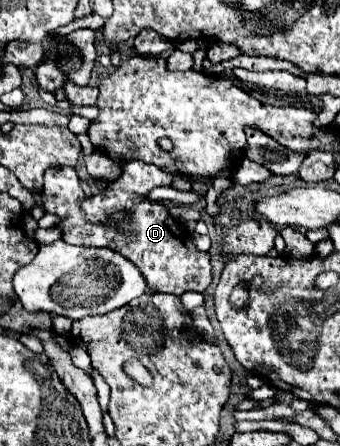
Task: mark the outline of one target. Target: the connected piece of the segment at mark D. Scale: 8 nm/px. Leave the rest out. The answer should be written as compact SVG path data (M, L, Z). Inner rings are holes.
M129 161L123 165L123 173L117 181L109 183L99 195L87 197L81 191L81 183L73 167L49 167L45 171L45 185L41 189L41 199L47 213L63 217L59 227L63 229L63 241L81 247L109 247L125 255L143 277L153 285L157 293L181 295L185 291L203 293L211 283L211 263L209 255L195 249L191 243L191 233L173 219L165 205L147 201L147 193L161 185L171 185L175 177L171 173L161 173L155 165L143 161ZM113 211L129 213L129 221L121 225L109 225L107 219Z

